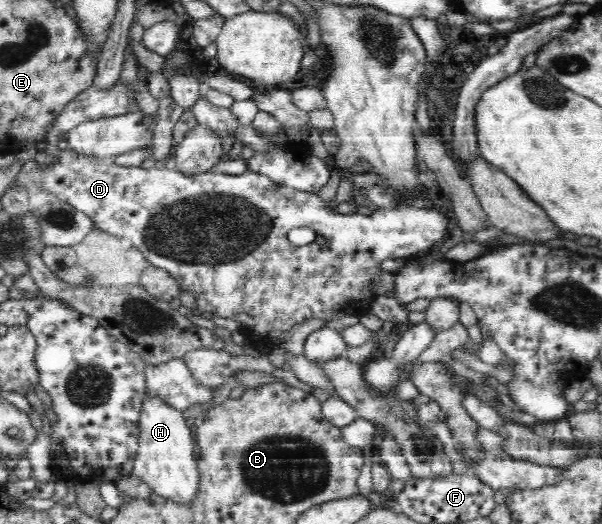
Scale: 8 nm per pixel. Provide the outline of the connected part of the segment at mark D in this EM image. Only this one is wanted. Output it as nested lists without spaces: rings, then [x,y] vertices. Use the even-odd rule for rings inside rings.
[[[71,151],[71,153],[61,153],[61,156],[55,157],[57,162],[51,163],[47,167],[47,173],[45,174],[39,174],[37,177],[39,177],[39,180],[37,183],[40,183],[44,190],[48,191],[49,193],[52,193],[53,196],[58,197],[61,200],[64,200],[67,205],[71,205],[74,208],[83,210],[83,213],[89,215],[91,218],[91,221],[93,221],[93,224],[95,224],[95,228],[99,228],[100,230],[106,231],[107,233],[111,235],[115,235],[115,237],[124,237],[128,238],[132,245],[137,249],[138,251],[141,251],[141,254],[145,256],[145,259],[151,263],[152,266],[163,269],[167,271],[177,282],[178,285],[185,290],[185,292],[189,292],[189,294],[193,295],[195,300],[195,306],[199,308],[199,310],[203,312],[213,312],[214,316],[221,317],[221,318],[232,318],[237,323],[239,323],[239,331],[245,336],[246,341],[249,341],[250,343],[250,350],[261,350],[263,348],[269,349],[268,347],[265,347],[265,345],[274,345],[273,342],[281,336],[281,334],[284,333],[284,331],[288,331],[290,328],[292,328],[294,325],[301,324],[302,322],[305,322],[309,319],[321,319],[321,320],[327,320],[327,322],[330,322],[334,319],[340,319],[345,316],[349,316],[349,311],[347,309],[351,309],[351,305],[355,303],[355,301],[360,301],[362,303],[371,303],[377,295],[372,293],[372,287],[370,287],[370,282],[377,278],[380,275],[380,272],[383,271],[383,268],[381,268],[381,263],[385,261],[385,259],[397,259],[397,258],[405,258],[405,257],[411,257],[414,258],[417,255],[420,255],[422,253],[425,253],[425,249],[434,250],[437,246],[437,241],[441,241],[441,239],[445,240],[445,237],[447,237],[447,233],[449,233],[449,219],[447,219],[447,215],[443,215],[443,213],[439,213],[439,211],[435,211],[435,209],[417,209],[417,206],[397,206],[396,208],[377,208],[373,213],[370,215],[362,215],[362,214],[343,214],[335,212],[333,209],[328,207],[323,200],[317,194],[306,192],[306,191],[297,191],[295,188],[292,187],[285,187],[283,185],[280,185],[280,183],[277,183],[273,181],[272,179],[269,179],[266,175],[247,170],[245,173],[242,173],[241,175],[229,175],[229,174],[223,174],[220,172],[199,172],[198,174],[185,174],[185,172],[180,172],[175,170],[171,165],[160,165],[155,168],[151,169],[144,169],[143,167],[125,167],[123,165],[117,165],[114,163],[104,163],[103,159],[99,158],[92,158],[89,156],[85,156],[83,154],[79,154],[77,152]],[[298,227],[310,227],[315,231],[316,238],[313,241],[313,243],[309,243],[309,245],[303,245],[303,247],[295,247],[295,245],[292,245],[289,240],[287,240],[287,233],[288,231],[291,231],[292,228],[298,228]]]

